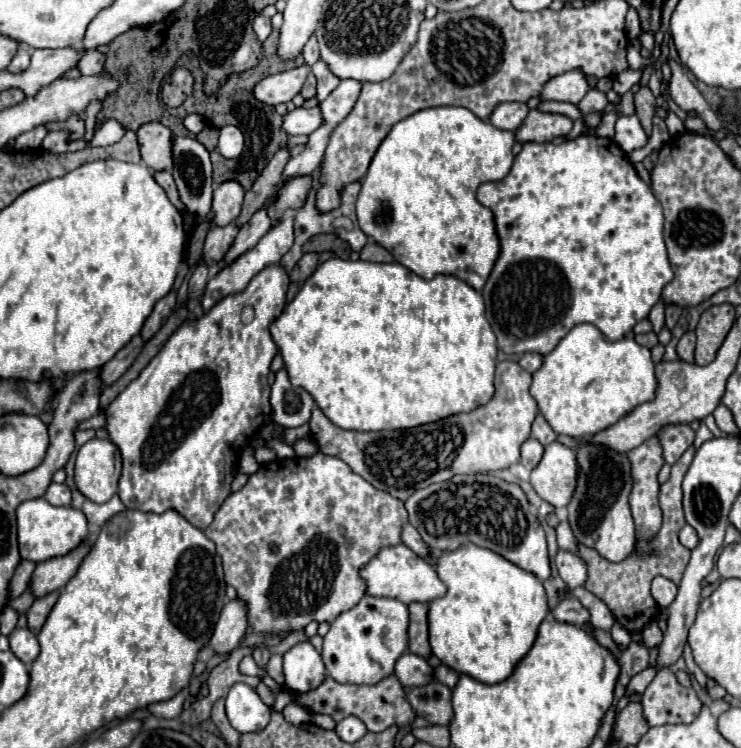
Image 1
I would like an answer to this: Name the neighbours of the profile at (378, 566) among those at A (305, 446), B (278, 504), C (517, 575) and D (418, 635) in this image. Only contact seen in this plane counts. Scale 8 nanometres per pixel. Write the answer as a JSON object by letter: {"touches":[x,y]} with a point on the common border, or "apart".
{"A":"apart","B":{"touches":[369,561]},"C":{"touches":[443,583]},"D":{"touches":[418,601]}}

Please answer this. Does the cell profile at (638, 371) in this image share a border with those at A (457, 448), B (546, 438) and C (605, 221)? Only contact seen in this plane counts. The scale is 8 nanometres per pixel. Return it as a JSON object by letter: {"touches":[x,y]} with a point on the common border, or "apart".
{"A":{"touches":[532,395]},"B":{"touches":[548,423]},"C":{"touches":[587,323]}}

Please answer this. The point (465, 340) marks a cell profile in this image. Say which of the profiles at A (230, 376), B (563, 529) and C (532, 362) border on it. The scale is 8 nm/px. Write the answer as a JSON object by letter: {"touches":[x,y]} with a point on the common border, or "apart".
{"A":{"touches":[270,331]},"B":"apart","C":"apart"}

